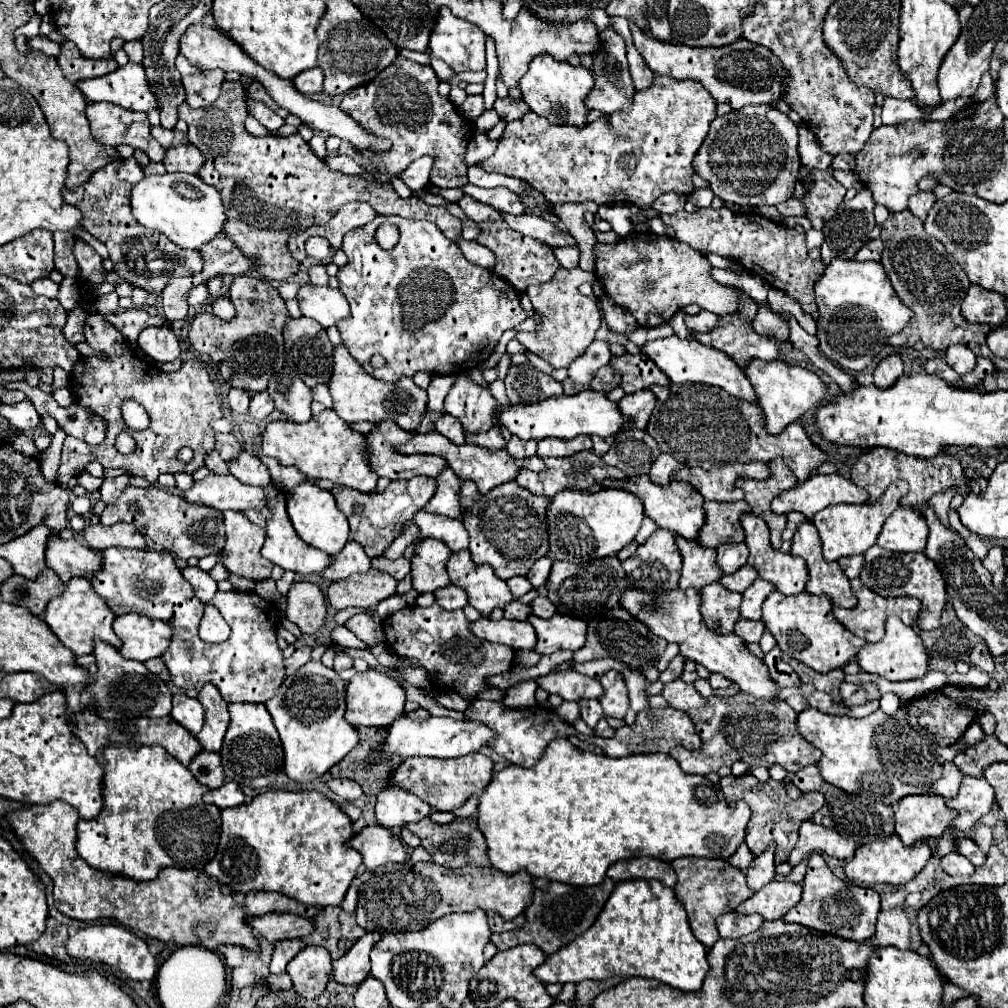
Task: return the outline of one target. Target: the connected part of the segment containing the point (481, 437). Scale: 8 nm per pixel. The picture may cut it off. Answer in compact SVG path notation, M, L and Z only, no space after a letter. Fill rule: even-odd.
M492 426L488 432L480 432L476 436L466 436L466 442L478 444L482 448L506 448L506 440L500 434L500 426Z

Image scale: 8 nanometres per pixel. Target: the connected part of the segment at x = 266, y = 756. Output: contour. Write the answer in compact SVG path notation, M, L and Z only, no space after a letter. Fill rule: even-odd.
M230 704L230 726L220 750L224 776L240 786L268 788L282 772L284 748L264 704Z

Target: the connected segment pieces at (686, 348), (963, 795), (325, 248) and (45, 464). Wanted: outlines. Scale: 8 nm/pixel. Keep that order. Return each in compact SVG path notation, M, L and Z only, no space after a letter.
M670 336L670 338L654 340L654 342L648 342L642 348L642 352L648 358L652 358L658 364L658 368L676 384L682 384L682 382L710 384L710 386L724 388L728 394L732 394L740 400L754 402L754 386L750 384L746 374L738 368L738 364L734 364L734 360L730 360L724 352L718 352L714 348L706 348L706 344L702 344L694 338L680 340L678 336Z
M964 776L960 790L954 798L946 800L946 806L956 810L958 816L950 824L954 832L968 834L972 826L990 812L994 802L994 788L986 782L986 778L970 778Z
M314 236L314 238L310 238L310 240L306 242L306 254L308 254L310 258L316 258L318 262L328 262L328 260L332 258L334 250L332 250L332 246L328 244L326 238Z
M62 430L56 432L56 436L52 438L48 450L44 450L40 454L40 466L42 466L42 476L48 482L56 482L56 472L60 466L60 452L62 452L62 442L64 442L66 434Z

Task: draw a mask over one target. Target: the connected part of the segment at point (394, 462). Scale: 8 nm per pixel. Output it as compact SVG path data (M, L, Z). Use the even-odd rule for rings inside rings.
M380 422L378 428L370 434L366 434L370 440L370 464L378 472L378 476L384 476L388 480L400 480L400 478L414 478L414 476L432 476L436 478L442 468L448 468L446 460L440 456L408 456L396 450L398 444L404 444L412 434L398 428L394 422Z

